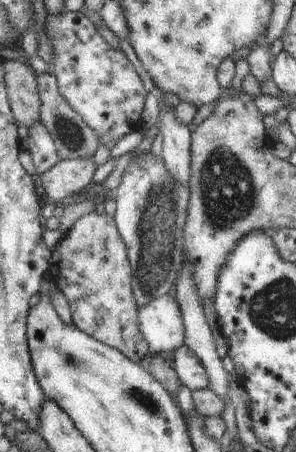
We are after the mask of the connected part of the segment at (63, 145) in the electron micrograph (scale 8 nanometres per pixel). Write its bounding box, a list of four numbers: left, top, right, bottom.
[37,73,99,160]

